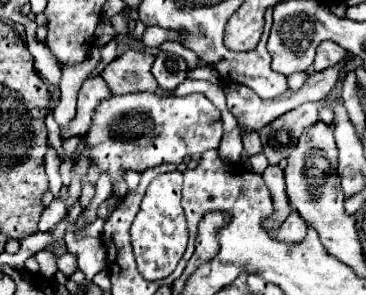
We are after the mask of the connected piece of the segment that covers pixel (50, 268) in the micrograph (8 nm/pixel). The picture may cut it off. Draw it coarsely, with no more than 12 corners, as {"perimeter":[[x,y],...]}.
{"perimeter":[[51,250],[35,254],[40,273],[51,278],[57,272],[57,257]]}

